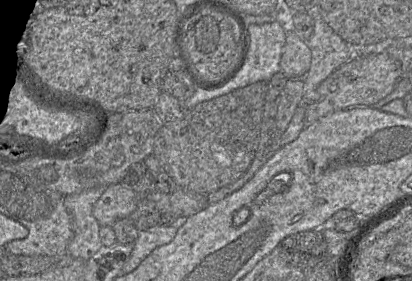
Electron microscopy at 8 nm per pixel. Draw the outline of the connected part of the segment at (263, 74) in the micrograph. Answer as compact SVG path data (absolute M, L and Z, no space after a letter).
M278 22L248 24L248 32L250 37L250 46L241 70L223 87L213 90L196 88L194 94L190 98L186 101L181 101L185 104L187 109L191 110L201 102L226 95L236 89L243 88L250 84L256 82L268 82L272 76L280 72L280 60L286 43L286 32L282 25Z

